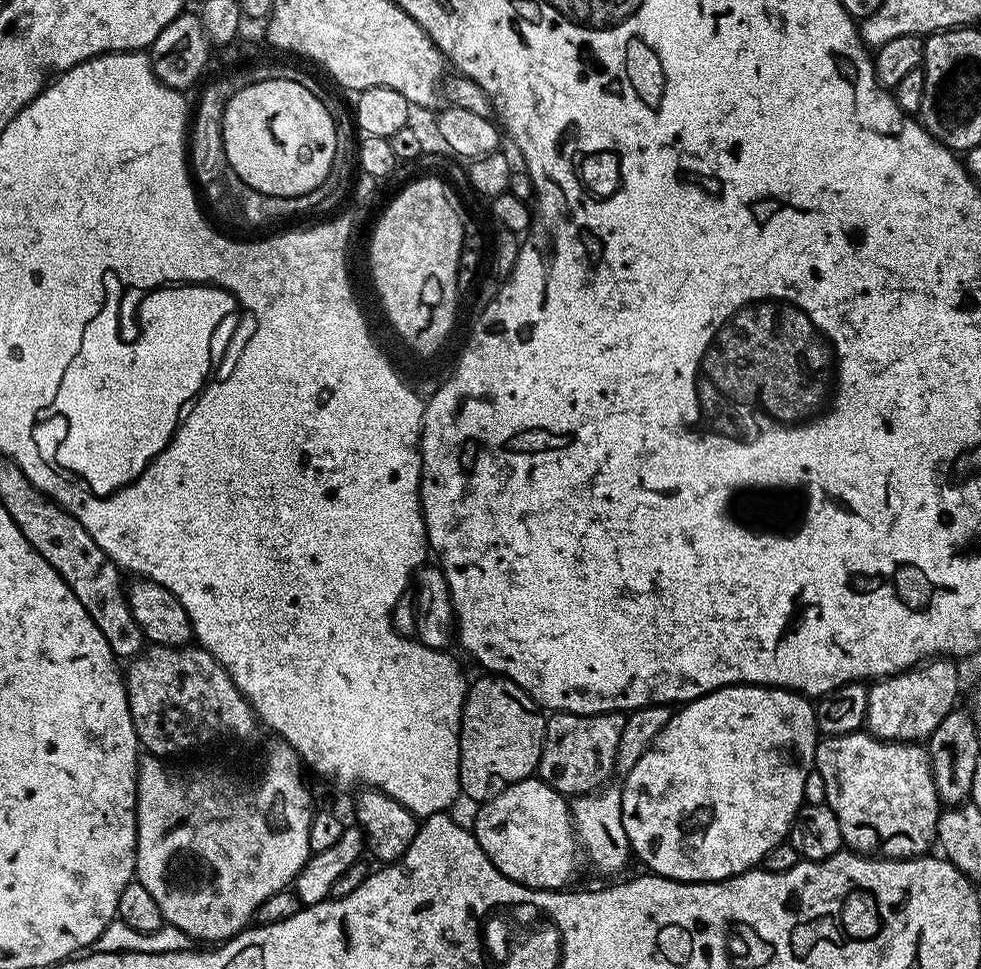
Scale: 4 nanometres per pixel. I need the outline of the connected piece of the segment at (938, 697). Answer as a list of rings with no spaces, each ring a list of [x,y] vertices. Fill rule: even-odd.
[[[932,658],[921,662],[907,672],[897,672],[895,676],[885,676],[873,683],[868,689],[866,706],[866,728],[877,740],[893,742],[924,742],[933,730],[946,718],[946,714],[957,707],[956,695],[962,691],[957,665],[948,658]]]

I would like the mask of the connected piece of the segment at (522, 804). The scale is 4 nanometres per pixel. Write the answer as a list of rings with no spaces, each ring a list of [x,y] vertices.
[[[535,775],[526,777],[509,784],[506,790],[502,790],[493,800],[483,801],[476,812],[476,841],[478,846],[494,862],[496,869],[506,878],[510,878],[519,884],[525,884],[527,888],[541,890],[560,890],[564,884],[576,872],[576,852],[578,856],[578,841],[576,830],[572,822],[572,809],[569,801],[558,790],[551,788],[544,780]]]

